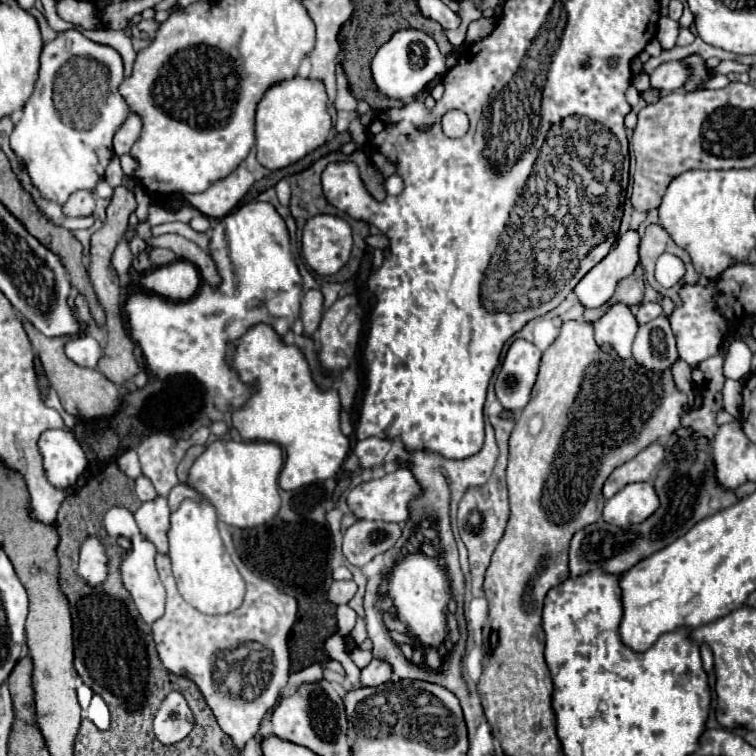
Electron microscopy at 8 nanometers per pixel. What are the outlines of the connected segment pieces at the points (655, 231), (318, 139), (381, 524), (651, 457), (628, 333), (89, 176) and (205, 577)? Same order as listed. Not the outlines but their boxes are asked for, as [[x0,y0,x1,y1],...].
[[639,223,699,305],[257,77,331,171],[343,521,399,567],[603,441,663,499],[595,303,637,357],[11,29,129,203],[167,501,245,615]]

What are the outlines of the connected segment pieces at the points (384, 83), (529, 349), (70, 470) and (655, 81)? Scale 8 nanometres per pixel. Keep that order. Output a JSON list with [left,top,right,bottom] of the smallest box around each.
[[371,29,447,99],[495,339,541,411],[39,429,87,487],[651,61,689,91]]

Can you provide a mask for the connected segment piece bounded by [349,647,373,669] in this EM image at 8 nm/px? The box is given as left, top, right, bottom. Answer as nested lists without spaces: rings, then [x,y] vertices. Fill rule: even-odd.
[[[355,647],[349,655],[351,655],[351,661],[353,661],[359,669],[363,669],[363,667],[371,661],[371,657],[373,657],[371,651],[363,651],[363,649],[359,649],[359,647]]]

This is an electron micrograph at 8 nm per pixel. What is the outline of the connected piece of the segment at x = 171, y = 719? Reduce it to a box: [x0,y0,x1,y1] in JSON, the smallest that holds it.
[155,691,193,743]

